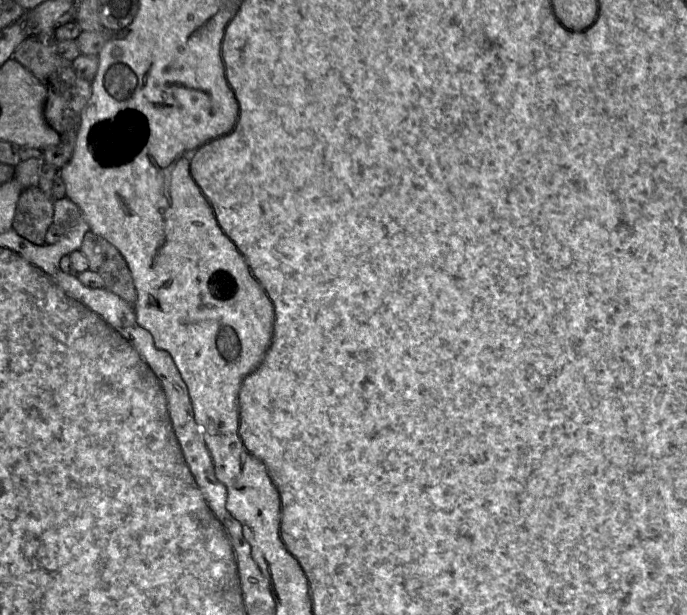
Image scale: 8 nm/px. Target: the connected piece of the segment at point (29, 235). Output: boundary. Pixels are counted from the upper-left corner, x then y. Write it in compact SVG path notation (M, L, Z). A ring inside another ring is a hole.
M38 186L20 193L12 229L35 245L47 245L46 232L53 223L54 202Z

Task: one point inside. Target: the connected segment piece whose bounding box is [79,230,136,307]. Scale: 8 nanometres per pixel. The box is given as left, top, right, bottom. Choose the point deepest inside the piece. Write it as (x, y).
(103, 258)

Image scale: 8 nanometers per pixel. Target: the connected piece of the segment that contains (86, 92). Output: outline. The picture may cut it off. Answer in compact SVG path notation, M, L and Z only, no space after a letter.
M29 36L16 48L13 56L29 70L47 90L44 117L47 123L58 133L71 129L78 130L79 115L91 97L91 81L78 76L72 62L59 55L53 36Z

